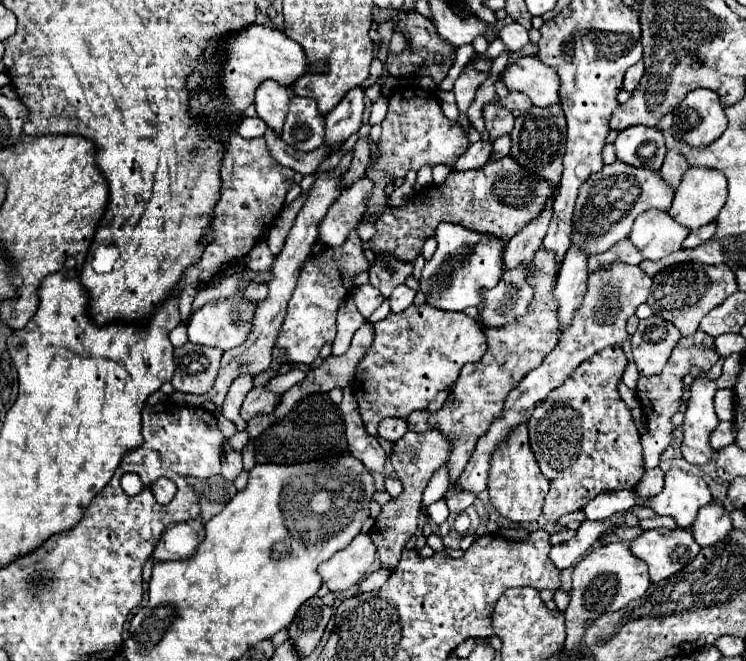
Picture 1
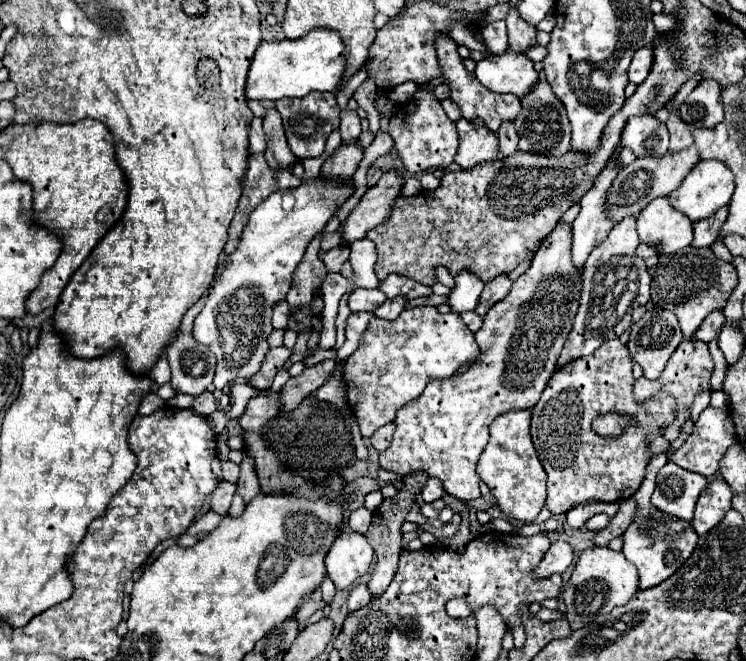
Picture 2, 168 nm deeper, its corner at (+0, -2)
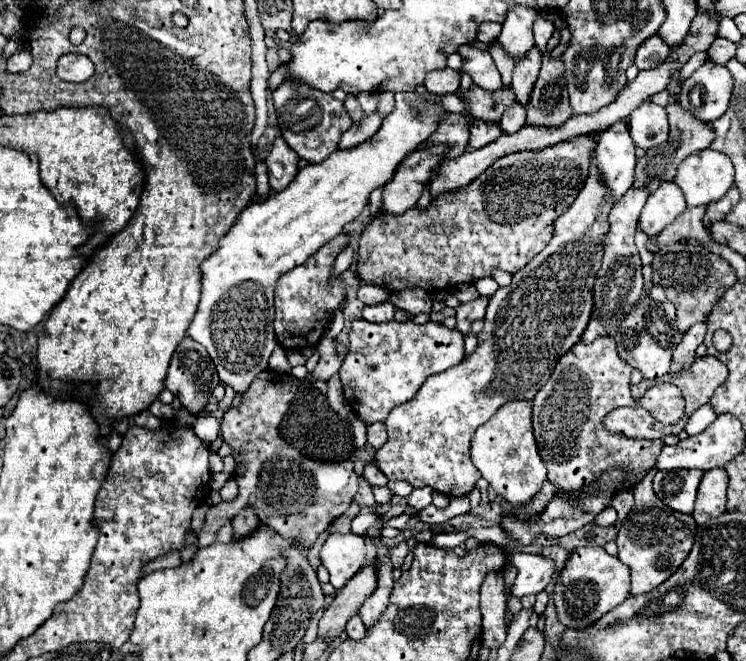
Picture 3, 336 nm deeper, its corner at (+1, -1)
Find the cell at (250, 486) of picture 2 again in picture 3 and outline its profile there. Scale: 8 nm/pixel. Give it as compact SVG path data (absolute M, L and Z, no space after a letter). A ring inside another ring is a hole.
M243 507L243 511L239 511L239 515L231 521L231 525L233 525L235 537L243 537L243 535L251 533L259 525L259 519L255 515L255 507Z

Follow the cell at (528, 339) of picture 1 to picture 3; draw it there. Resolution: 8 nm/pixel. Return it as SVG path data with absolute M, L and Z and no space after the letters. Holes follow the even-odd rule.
M593 159L589 177L581 193L577 195L573 205L555 219L553 237L547 243L547 247L513 275L509 287L499 287L495 295L489 299L485 327L477 335L479 345L473 351L473 355L465 357L457 367L427 377L417 395L407 403L395 407L395 411L391 411L391 415L387 417L385 425L389 439L375 453L377 465L387 475L387 479L403 479L409 481L413 487L429 485L447 497L465 497L471 493L477 479L481 477L481 473L469 459L469 447L477 427L483 425L501 405L509 401L531 401L535 393L551 377L551 371L555 363L561 359L561 355L581 339L581 333L587 327L593 307L591 289L595 273L601 267L603 235L609 229L607 215L611 207L611 199L607 197L607 189L599 179L599 171Z

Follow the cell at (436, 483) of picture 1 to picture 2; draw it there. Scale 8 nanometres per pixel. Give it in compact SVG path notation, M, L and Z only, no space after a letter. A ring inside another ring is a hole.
M428 478L428 482L426 482L424 488L422 488L422 498L424 498L424 502L434 502L434 500L438 500L438 498L442 498L442 496L444 496L444 488L442 488L440 480Z

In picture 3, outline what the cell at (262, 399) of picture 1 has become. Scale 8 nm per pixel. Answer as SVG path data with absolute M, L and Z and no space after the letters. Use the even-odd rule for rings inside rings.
M323 337L317 345L319 353L321 353L321 361L319 365L315 367L315 371L311 373L315 379L321 379L321 381L327 381L331 375L335 375L343 363L343 359L335 353L335 347L333 347L333 341L335 339L329 339L329 337Z

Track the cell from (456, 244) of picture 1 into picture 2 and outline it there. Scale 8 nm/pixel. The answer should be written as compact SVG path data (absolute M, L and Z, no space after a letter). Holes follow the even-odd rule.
M468 270L460 272L460 276L456 276L456 288L452 288L448 296L448 304L452 312L460 314L466 310L474 310L482 294L482 288L484 288L484 282L478 276L474 276Z

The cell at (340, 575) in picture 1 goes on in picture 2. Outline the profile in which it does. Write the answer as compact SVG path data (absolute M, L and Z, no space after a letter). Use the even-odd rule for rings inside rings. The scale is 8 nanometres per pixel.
M358 532L340 534L326 554L326 572L338 590L352 586L358 578L364 578L372 564L372 546Z

